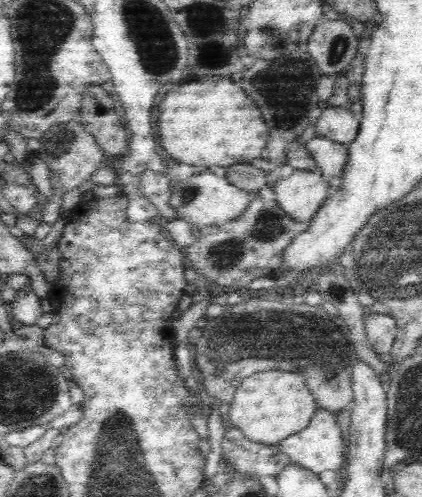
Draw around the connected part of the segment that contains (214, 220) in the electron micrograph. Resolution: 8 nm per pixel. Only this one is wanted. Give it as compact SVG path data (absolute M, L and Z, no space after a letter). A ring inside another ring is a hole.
M205 170L200 174L192 175L184 182L179 182L176 188L171 189L169 203L176 211L178 219L185 220L201 229L232 222L248 208L252 196L253 194L230 184L226 177L220 177Z

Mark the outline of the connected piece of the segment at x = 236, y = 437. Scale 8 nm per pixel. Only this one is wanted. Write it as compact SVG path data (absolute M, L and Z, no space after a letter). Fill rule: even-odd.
M231 427L223 434L222 456L232 471L242 475L274 476L291 461L278 445L266 445L246 439L239 428Z

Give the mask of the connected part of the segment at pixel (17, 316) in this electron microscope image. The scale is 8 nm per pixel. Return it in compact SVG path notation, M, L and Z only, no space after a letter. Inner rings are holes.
M26 281L17 290L14 302L8 307L9 315L12 316L17 325L33 326L44 314L42 312L43 302L30 287L26 288L26 286L30 286L30 282Z

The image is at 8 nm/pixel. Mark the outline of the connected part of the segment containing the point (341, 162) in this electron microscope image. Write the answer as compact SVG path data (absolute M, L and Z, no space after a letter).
M315 136L305 144L305 147L310 151L324 180L340 179L348 160L346 144L338 144L334 140L328 140L327 137Z

